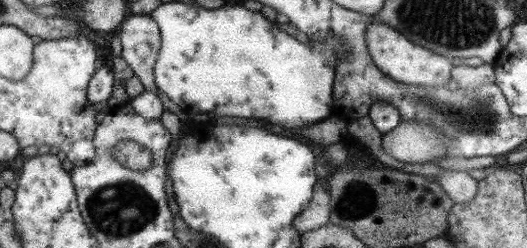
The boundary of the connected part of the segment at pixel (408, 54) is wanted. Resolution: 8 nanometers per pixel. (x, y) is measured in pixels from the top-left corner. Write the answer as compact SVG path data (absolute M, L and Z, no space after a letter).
M377 20L367 29L367 37L373 61L380 67L382 73L389 75L394 81L431 88L448 85L454 67L451 59L410 41L393 26Z

